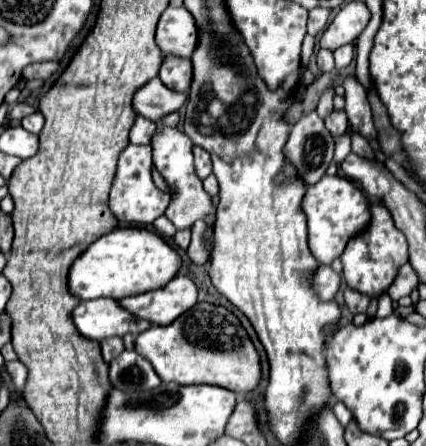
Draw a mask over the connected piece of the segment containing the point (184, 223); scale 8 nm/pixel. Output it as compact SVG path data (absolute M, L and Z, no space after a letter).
M162 121L156 123L156 131L152 135L152 151L154 151L154 165L164 175L164 179L176 189L176 195L172 197L172 203L166 209L166 217L174 223L178 231L192 229L196 219L202 219L206 227L214 229L214 217L216 207L212 203L212 197L202 189L202 181L194 173L194 159L192 159L192 141L186 137L184 131L178 127L168 127Z

